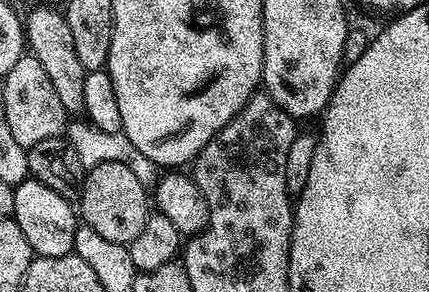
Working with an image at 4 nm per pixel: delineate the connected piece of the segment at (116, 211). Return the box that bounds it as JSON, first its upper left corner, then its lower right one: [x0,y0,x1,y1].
[77,161,149,244]

